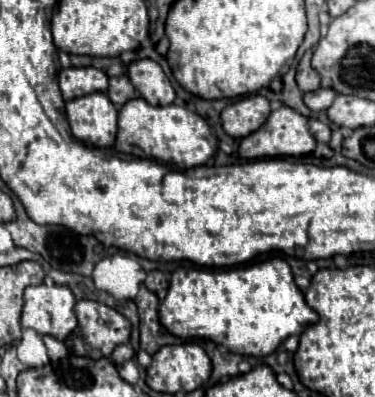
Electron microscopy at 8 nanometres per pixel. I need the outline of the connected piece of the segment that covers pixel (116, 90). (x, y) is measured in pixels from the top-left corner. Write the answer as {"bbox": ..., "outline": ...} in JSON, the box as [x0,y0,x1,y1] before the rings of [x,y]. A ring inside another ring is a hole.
{"bbox":[107,75,137,107],"outline":[[[127,75],[111,77],[111,79],[109,79],[107,95],[109,95],[109,99],[111,99],[117,107],[121,107],[121,105],[127,103],[129,99],[135,99],[135,97],[137,97],[137,93],[133,91],[133,85],[129,83],[129,77],[127,77]]]}

